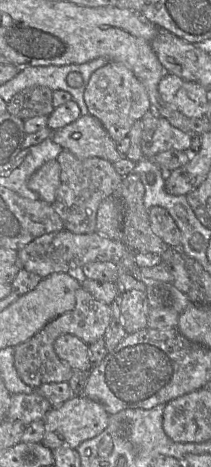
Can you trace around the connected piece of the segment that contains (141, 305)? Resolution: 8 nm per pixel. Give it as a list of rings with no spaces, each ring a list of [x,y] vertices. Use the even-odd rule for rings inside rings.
[[[138,290],[122,291],[117,299],[120,324],[130,334],[147,328],[147,315],[150,306],[145,292]]]

